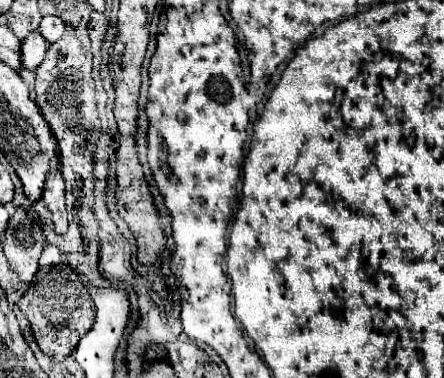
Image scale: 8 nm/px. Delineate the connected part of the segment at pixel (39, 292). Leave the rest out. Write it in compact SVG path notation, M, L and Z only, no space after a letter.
M67 264L39 268L27 292L19 300L19 308L31 324L35 342L41 352L51 358L51 362L67 358L77 348L79 340L91 330L95 318L89 290Z

